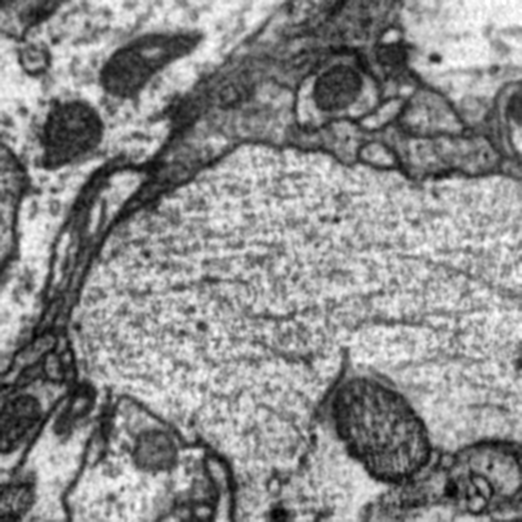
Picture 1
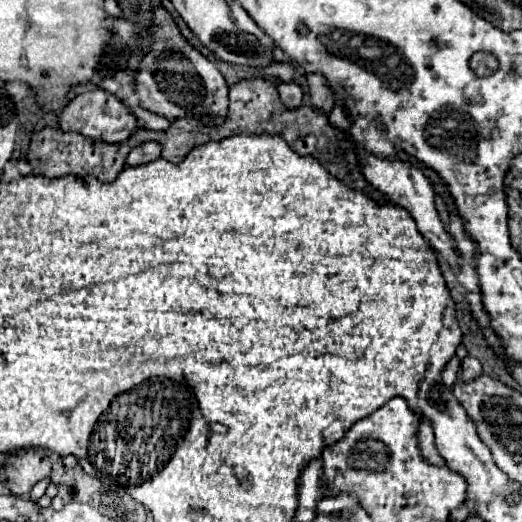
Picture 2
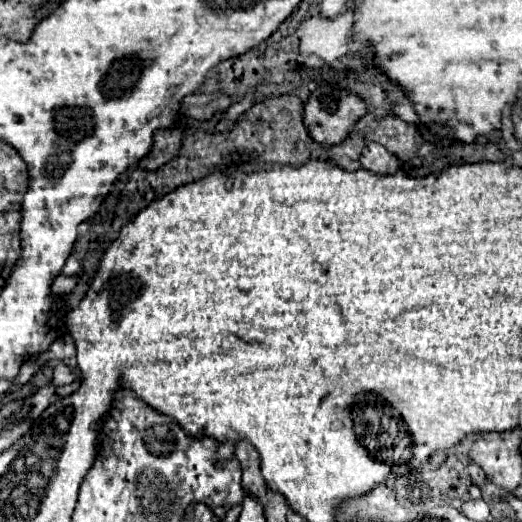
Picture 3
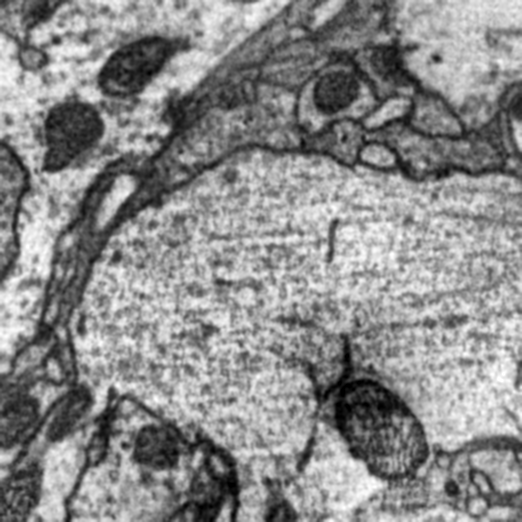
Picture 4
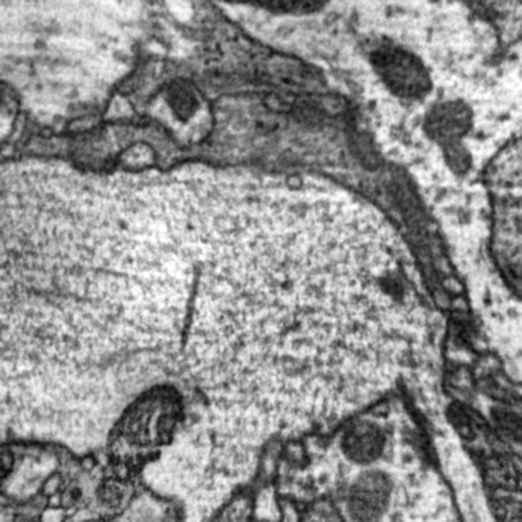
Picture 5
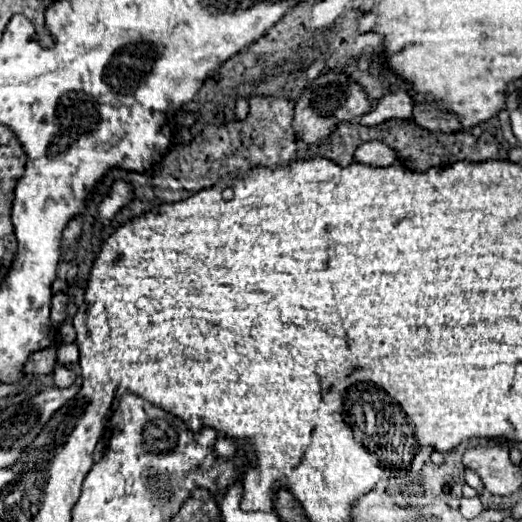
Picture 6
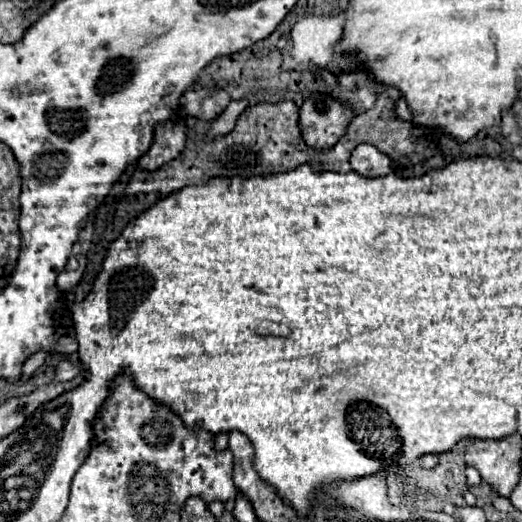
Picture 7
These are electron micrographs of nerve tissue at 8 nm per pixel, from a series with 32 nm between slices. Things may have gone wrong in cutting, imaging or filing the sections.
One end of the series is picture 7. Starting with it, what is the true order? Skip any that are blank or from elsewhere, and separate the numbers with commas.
7, 3, 5, 6, 4, 1, 2

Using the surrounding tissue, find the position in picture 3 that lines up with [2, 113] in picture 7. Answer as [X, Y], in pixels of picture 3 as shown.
[11, 113]

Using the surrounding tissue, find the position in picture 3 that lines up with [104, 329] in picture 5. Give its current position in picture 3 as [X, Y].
[419, 327]

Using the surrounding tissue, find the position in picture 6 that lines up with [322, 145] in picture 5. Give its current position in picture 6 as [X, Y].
[201, 164]

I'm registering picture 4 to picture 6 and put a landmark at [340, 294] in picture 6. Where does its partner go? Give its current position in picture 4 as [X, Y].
[341, 293]

